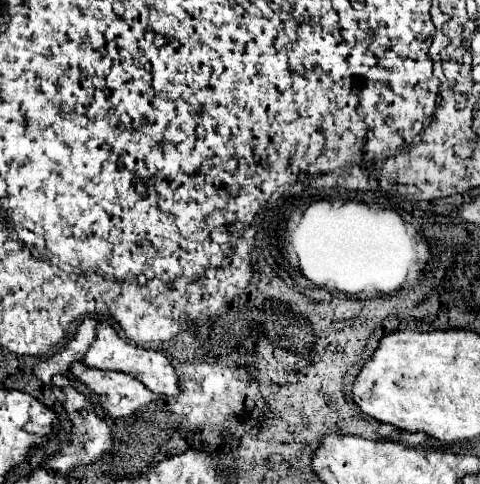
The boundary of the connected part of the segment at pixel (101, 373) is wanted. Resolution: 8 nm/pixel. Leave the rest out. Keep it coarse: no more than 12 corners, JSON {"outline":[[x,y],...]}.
{"outline":[[71,366],[111,418],[161,398],[125,372]]}

